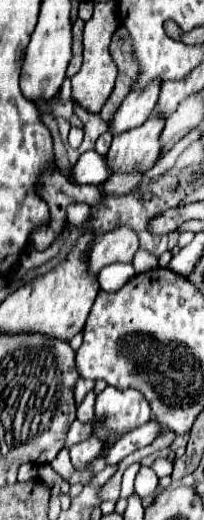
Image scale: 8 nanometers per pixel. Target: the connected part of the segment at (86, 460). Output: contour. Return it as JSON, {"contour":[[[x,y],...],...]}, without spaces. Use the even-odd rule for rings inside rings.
{"contour":[[[90,436],[88,440],[82,440],[74,446],[70,446],[70,458],[72,458],[72,466],[76,470],[82,470],[82,468],[90,468],[94,458],[100,454],[102,450],[102,440],[96,438],[96,436]]]}

